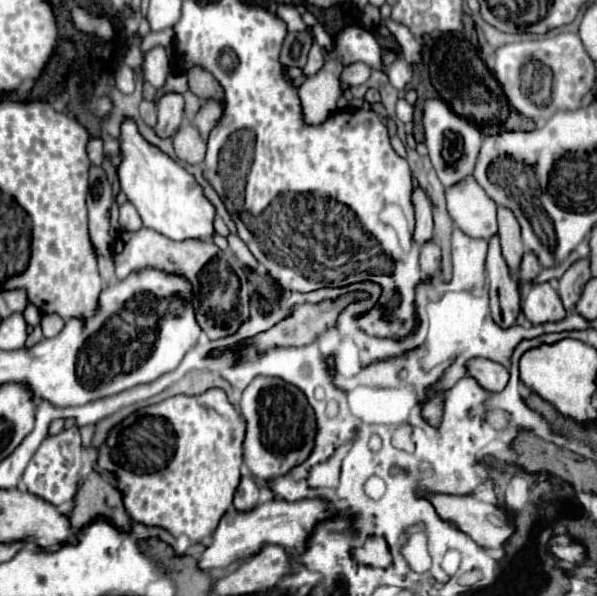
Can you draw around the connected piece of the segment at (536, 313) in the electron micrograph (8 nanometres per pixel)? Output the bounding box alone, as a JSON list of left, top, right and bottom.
[523,283,565,323]

